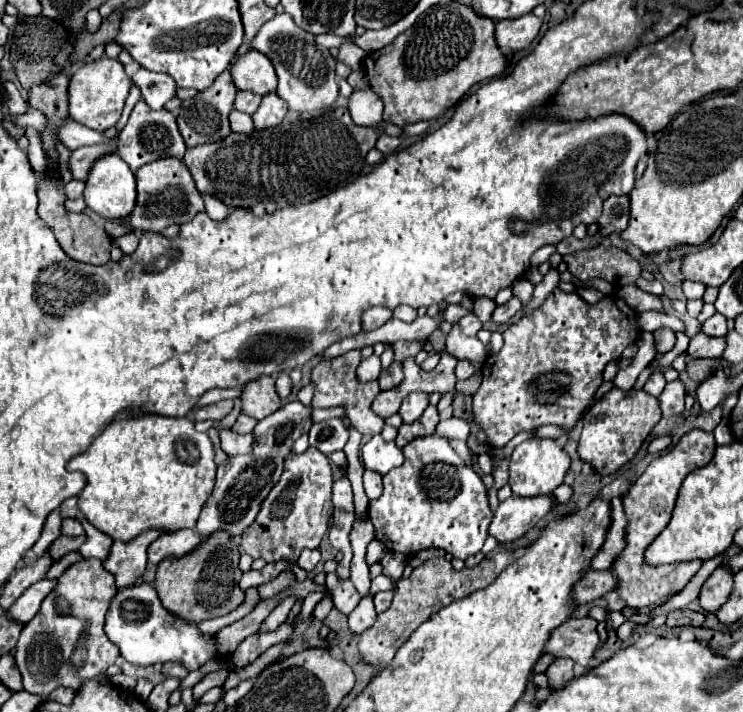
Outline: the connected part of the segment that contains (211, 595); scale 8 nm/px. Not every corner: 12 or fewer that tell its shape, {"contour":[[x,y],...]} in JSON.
{"contour":[[226,530],[164,558],[154,588],[188,622],[240,606],[240,544]]}

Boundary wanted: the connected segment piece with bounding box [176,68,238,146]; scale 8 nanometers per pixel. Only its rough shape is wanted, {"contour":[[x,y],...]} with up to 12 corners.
{"contour":[[230,68],[184,100],[178,128],[186,146],[220,142],[238,88]]}

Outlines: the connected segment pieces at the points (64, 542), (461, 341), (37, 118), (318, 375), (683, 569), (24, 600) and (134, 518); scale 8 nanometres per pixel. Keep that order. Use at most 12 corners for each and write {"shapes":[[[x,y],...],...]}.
{"shapes":[[[60,536],[50,546],[54,560],[78,550],[86,536]],[[456,324],[448,334],[448,354],[482,366],[484,344],[464,336]],[[32,108],[14,116],[20,128],[36,128],[40,134],[48,130],[48,118]],[[360,350],[312,370],[312,406],[342,404],[366,436],[384,420],[370,410],[376,382],[356,380]],[[692,430],[624,496],[626,548],[610,566],[628,606],[678,594],[702,562],[648,566],[684,478],[710,462]],[[56,580],[32,584],[12,604],[10,616],[24,624],[38,614]],[[120,414],[68,468],[122,542],[194,528],[216,482],[186,416]]]}

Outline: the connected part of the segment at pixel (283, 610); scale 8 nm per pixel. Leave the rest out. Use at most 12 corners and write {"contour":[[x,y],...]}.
{"contour":[[287,596],[260,626],[274,631],[287,619],[297,597]]}

